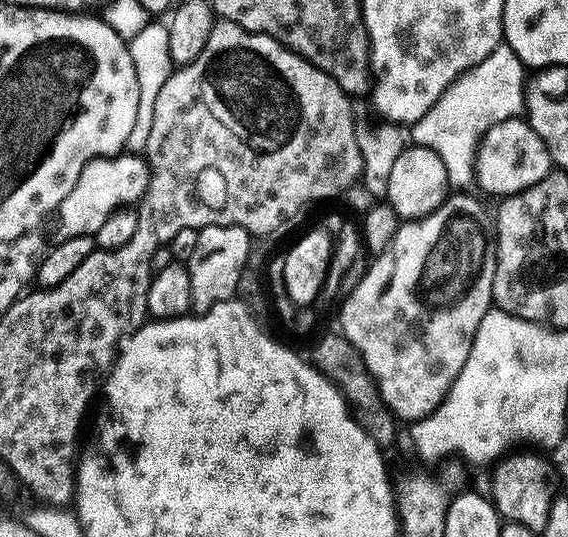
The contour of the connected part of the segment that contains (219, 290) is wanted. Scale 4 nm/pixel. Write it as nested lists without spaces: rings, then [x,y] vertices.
[[[204,225],[197,230],[195,251],[191,251],[187,268],[191,275],[192,312],[206,313],[224,301],[238,296],[237,288],[245,266],[250,264],[249,241],[251,234],[238,225]]]

